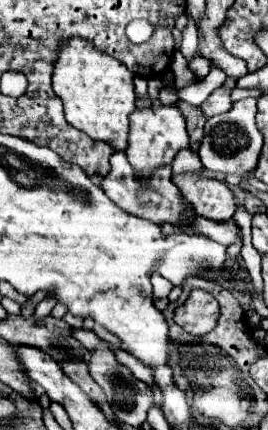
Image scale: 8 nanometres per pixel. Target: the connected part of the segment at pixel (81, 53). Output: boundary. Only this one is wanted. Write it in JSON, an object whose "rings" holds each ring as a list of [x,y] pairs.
{"rings":[[[73,37],[61,43],[61,47],[53,71],[53,91],[63,101],[65,119],[91,139],[105,141],[115,151],[123,151],[127,147],[129,115],[137,109],[133,73],[121,61],[95,51],[85,39]]]}

